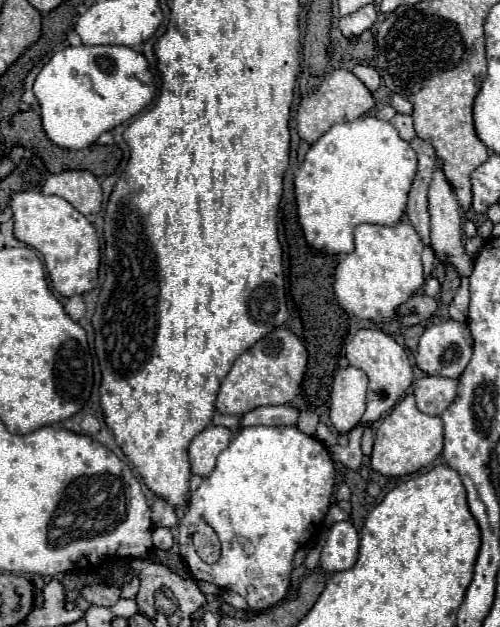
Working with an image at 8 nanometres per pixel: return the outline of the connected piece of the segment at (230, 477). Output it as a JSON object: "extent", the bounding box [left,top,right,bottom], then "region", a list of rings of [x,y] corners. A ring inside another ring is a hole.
{"extent":[179,425,335,611],"region":[[[259,425],[259,427],[245,427],[245,429],[241,429],[241,431],[231,439],[229,447],[219,453],[215,471],[213,471],[209,477],[203,479],[203,483],[199,485],[199,489],[197,489],[195,493],[189,495],[189,505],[187,505],[187,513],[189,513],[191,517],[203,519],[203,521],[205,521],[207,525],[211,525],[213,531],[217,533],[217,537],[219,537],[219,541],[221,541],[221,557],[219,557],[219,561],[213,563],[213,565],[207,565],[207,563],[203,563],[203,561],[199,559],[199,555],[197,555],[195,549],[193,549],[191,535],[189,535],[189,531],[187,531],[187,527],[185,527],[183,523],[179,525],[179,553],[181,553],[181,557],[185,559],[185,563],[187,563],[189,571],[191,571],[191,575],[193,575],[197,581],[215,583],[215,585],[219,585],[219,587],[223,587],[223,589],[231,589],[231,591],[239,593],[239,595],[249,603],[249,607],[251,607],[253,611],[269,609],[269,607],[277,605],[277,603],[285,597],[287,587],[289,587],[289,575],[291,575],[291,571],[293,571],[293,565],[291,565],[293,555],[295,555],[295,551],[297,551],[301,545],[305,545],[305,543],[313,537],[313,533],[315,533],[317,527],[321,525],[321,521],[323,521],[323,517],[325,517],[325,513],[327,513],[327,509],[329,509],[329,505],[331,505],[333,485],[335,485],[333,461],[331,461],[331,457],[329,457],[329,451],[325,449],[325,445],[319,443],[315,437],[301,433],[297,427],[263,427],[263,425]]]}

